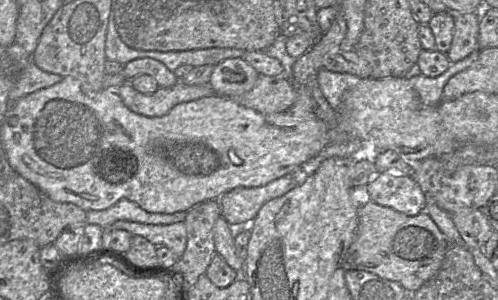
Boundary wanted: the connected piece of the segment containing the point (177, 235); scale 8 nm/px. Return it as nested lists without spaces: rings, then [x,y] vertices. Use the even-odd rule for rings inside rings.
[[[119,220],[112,225],[103,228],[103,232],[109,230],[125,230],[132,235],[145,237],[155,246],[166,246],[176,256],[177,260],[182,256],[186,248],[187,231],[184,222],[171,224],[147,224],[126,220]]]

